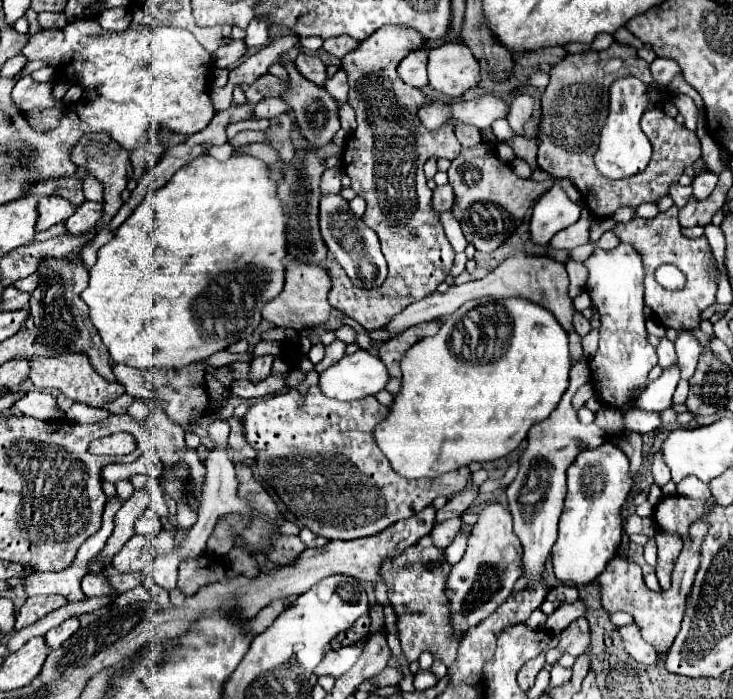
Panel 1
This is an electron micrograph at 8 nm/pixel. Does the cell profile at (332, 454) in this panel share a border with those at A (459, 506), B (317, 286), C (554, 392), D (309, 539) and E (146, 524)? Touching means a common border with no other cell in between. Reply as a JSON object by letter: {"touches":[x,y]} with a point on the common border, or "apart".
{"A":{"touches":[458,493]},"B":"apart","C":{"touches":[390,463]},"D":{"touches":[315,534]},"E":"apart"}

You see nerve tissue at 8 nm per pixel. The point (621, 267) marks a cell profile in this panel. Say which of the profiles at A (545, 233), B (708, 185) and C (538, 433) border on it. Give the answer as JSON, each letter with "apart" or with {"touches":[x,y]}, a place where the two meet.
{"A":"apart","B":"apart","C":{"touches":[589,369]}}

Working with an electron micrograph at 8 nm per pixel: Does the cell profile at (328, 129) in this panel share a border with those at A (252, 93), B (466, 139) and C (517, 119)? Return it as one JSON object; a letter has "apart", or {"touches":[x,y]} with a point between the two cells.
{"A":{"touches":[286,89]},"B":"apart","C":"apart"}

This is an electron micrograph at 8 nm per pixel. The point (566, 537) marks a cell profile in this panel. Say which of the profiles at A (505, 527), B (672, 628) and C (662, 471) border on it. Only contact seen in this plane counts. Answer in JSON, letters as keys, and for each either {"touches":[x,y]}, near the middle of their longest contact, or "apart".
{"A":"apart","B":{"touches":[605,566]},"C":"apart"}

